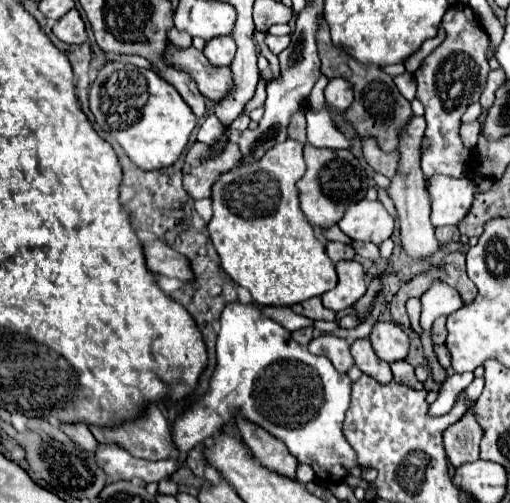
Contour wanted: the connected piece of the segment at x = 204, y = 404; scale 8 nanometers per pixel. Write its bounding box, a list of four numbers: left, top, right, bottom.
[95,302,357,484]

